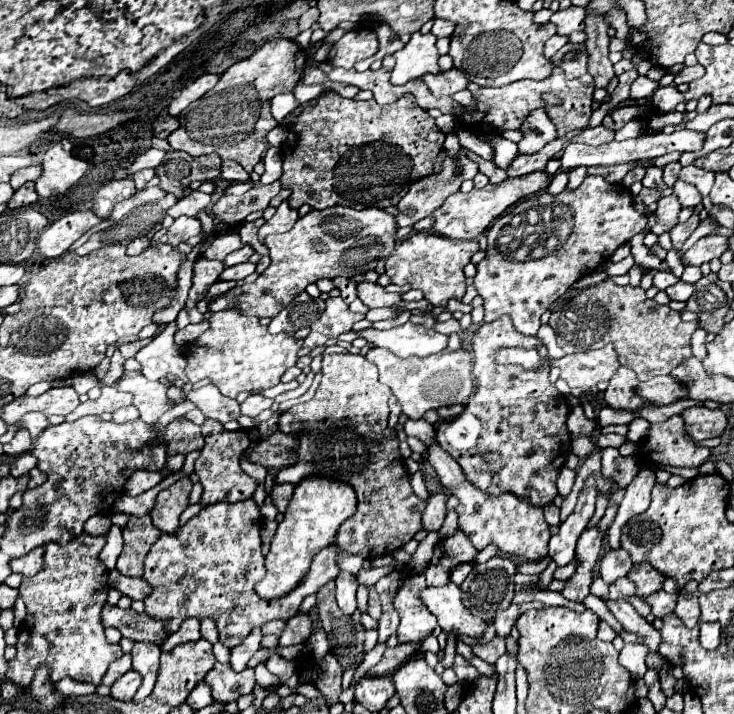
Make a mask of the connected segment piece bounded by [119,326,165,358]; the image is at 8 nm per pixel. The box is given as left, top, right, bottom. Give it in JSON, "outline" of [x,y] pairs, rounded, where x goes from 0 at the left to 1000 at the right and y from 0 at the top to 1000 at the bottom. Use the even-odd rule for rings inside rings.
{"outline":[[[217,457],[214,465],[211,465],[206,473],[200,473],[200,476],[187,476],[187,479],[181,479],[181,482],[170,482],[170,485],[165,485],[162,493],[165,493],[170,501],[181,501],[181,499],[184,499],[195,485],[200,485],[200,482],[203,482],[203,479],[206,479],[206,476],[208,476],[219,462],[222,462],[222,459],[225,459],[225,457]]]}

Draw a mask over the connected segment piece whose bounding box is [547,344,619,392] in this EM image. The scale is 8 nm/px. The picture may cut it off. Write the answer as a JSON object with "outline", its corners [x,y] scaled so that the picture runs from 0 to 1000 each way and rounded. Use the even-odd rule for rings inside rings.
{"outline":[[[827,482],[816,490],[797,490],[786,496],[772,496],[764,504],[745,504],[748,513],[764,515],[764,529],[775,535],[778,543],[792,543],[794,549],[805,546],[822,532],[832,532],[843,515],[843,504],[835,482]]]}

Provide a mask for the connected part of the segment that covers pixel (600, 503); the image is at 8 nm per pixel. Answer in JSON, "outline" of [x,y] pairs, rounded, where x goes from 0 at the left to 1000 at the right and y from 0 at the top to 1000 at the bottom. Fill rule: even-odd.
{"outline":[[[838,678],[827,692],[813,695],[812,713],[811,713],[809,721],[802,730],[802,734],[800,734],[800,738],[809,737],[817,730],[828,709],[830,697],[842,683],[843,681]]]}

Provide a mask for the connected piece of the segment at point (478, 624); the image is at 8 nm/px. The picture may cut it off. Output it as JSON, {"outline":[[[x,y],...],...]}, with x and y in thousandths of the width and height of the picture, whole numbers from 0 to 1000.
{"outline":[[[617,815],[601,824],[579,824],[571,829],[571,838],[582,854],[595,863],[604,885],[631,888],[642,894],[655,894],[663,874],[655,866],[647,866],[628,843],[628,826]]]}

